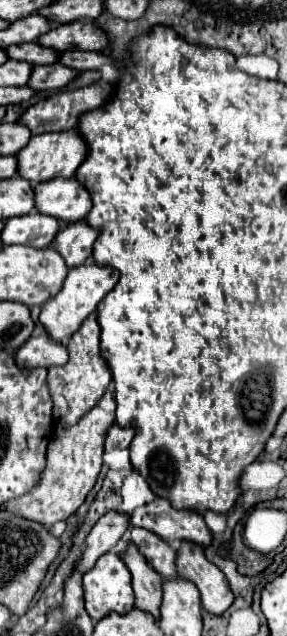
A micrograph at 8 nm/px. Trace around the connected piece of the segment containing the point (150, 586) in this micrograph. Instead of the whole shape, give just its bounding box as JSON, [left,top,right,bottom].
[123,544,163,620]

